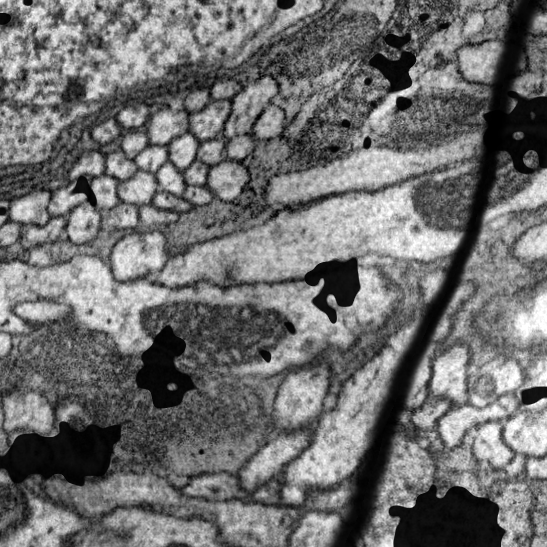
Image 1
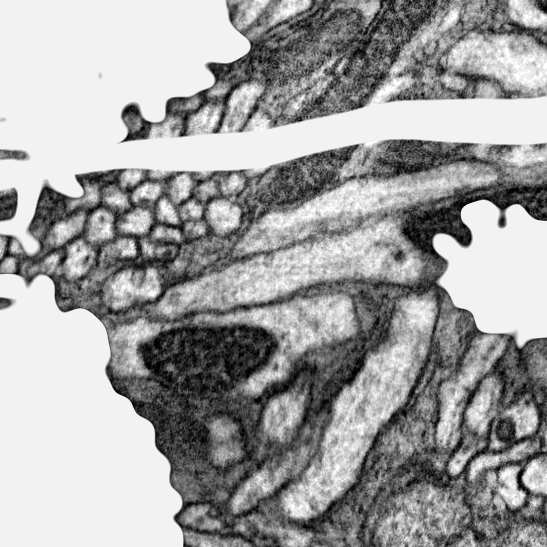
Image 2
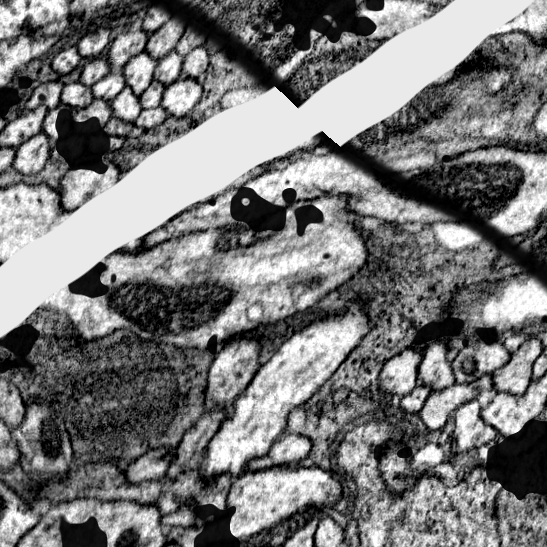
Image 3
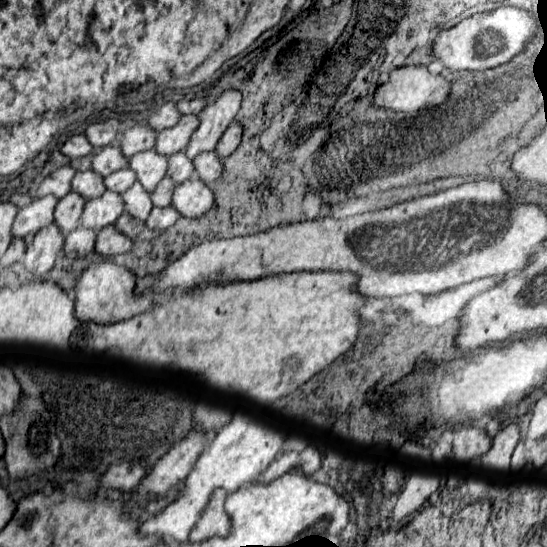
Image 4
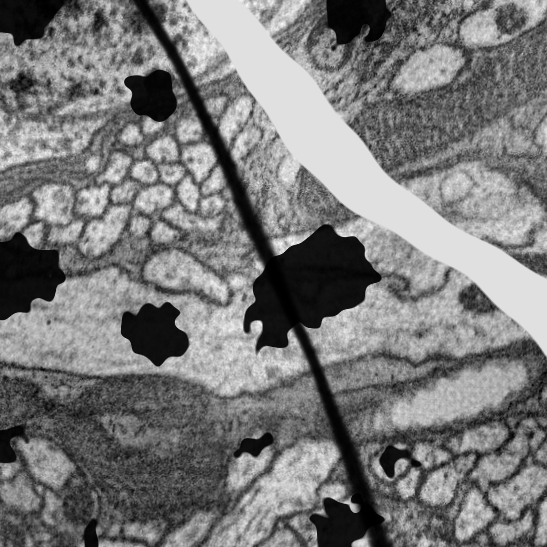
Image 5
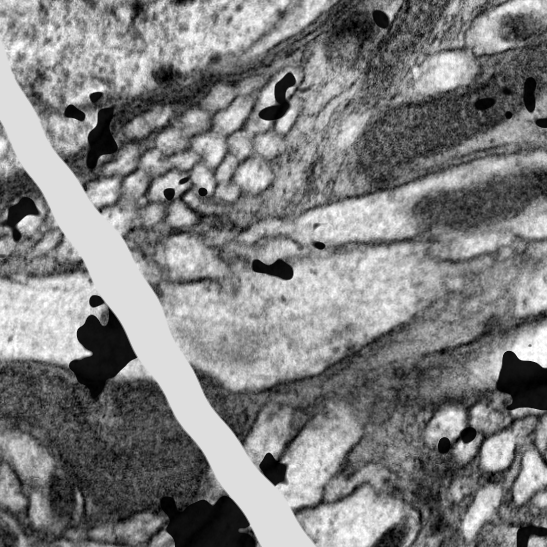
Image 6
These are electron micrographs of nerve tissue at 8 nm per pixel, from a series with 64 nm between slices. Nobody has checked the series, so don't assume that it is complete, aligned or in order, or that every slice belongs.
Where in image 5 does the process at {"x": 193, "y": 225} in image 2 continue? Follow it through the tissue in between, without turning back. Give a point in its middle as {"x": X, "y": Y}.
{"x": 211, "y": 206}

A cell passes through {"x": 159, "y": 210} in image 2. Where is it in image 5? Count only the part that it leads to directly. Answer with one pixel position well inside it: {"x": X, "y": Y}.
{"x": 188, "y": 193}

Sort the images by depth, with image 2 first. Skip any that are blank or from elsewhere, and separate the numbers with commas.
2, 1, 3, 4, 6, 5

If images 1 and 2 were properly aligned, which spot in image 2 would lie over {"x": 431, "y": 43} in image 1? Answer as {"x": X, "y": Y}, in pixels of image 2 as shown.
{"x": 414, "y": 36}

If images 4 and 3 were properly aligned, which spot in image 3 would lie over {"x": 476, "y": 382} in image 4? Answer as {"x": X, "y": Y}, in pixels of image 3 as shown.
{"x": 497, "y": 306}

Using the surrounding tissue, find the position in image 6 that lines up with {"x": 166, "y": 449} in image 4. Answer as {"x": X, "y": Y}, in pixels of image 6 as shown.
{"x": 191, "y": 496}

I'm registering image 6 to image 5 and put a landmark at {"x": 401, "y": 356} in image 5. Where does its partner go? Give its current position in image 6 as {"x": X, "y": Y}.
{"x": 452, "y": 320}

